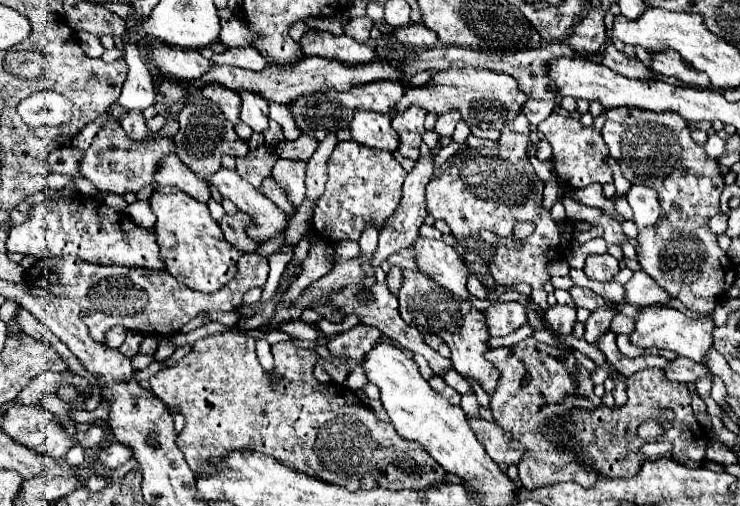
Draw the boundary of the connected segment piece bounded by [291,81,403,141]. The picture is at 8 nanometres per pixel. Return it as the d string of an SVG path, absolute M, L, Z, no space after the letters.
M371 81L365 85L351 87L347 91L337 91L337 89L327 89L321 93L309 93L301 95L293 101L291 105L291 115L295 119L295 125L303 135L315 137L317 141L323 141L327 133L335 133L339 129L347 129L349 123L353 121L355 111L379 111L379 113L389 113L393 105L401 99L401 87L399 81Z

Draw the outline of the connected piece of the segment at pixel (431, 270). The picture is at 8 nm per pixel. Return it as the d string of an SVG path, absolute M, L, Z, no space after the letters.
M419 236L411 248L415 251L415 262L419 269L429 273L429 277L445 285L451 293L459 295L461 299L471 297L467 289L467 279L471 277L471 273L453 247L445 245L441 239Z

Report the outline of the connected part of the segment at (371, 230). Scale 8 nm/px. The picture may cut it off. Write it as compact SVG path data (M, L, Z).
M367 225L359 237L359 245L361 245L361 257L369 259L373 253L373 247L377 245L377 227Z

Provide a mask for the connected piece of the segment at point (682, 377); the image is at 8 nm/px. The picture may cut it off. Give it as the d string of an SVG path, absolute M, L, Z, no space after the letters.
M677 357L673 361L673 365L669 369L665 369L665 375L671 381L681 381L681 383L697 383L705 375L713 377L711 371L703 363L695 363L689 357Z

